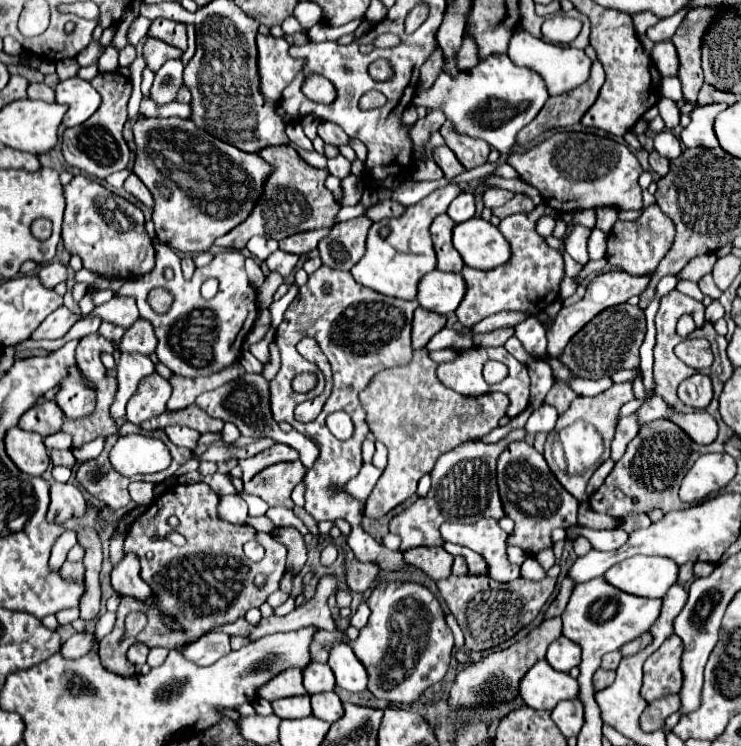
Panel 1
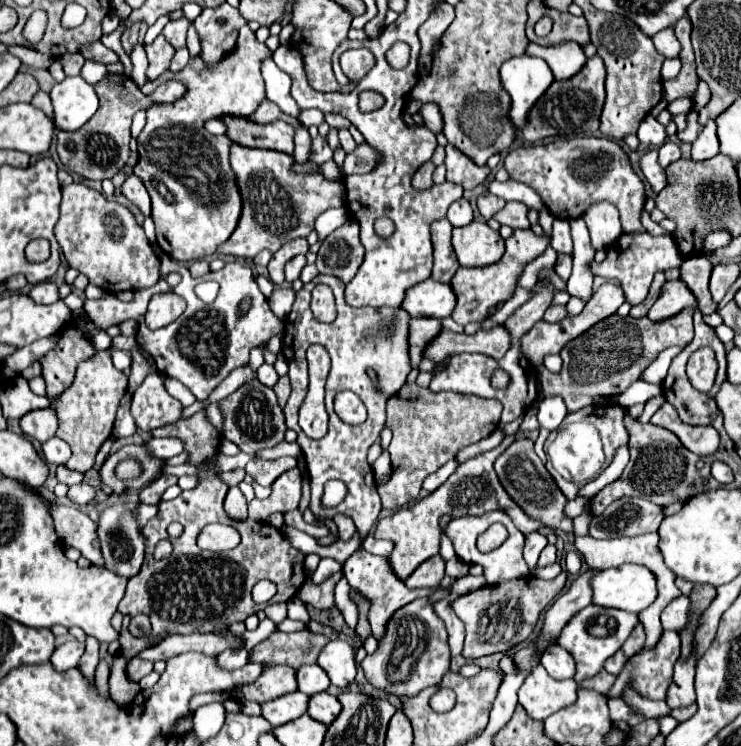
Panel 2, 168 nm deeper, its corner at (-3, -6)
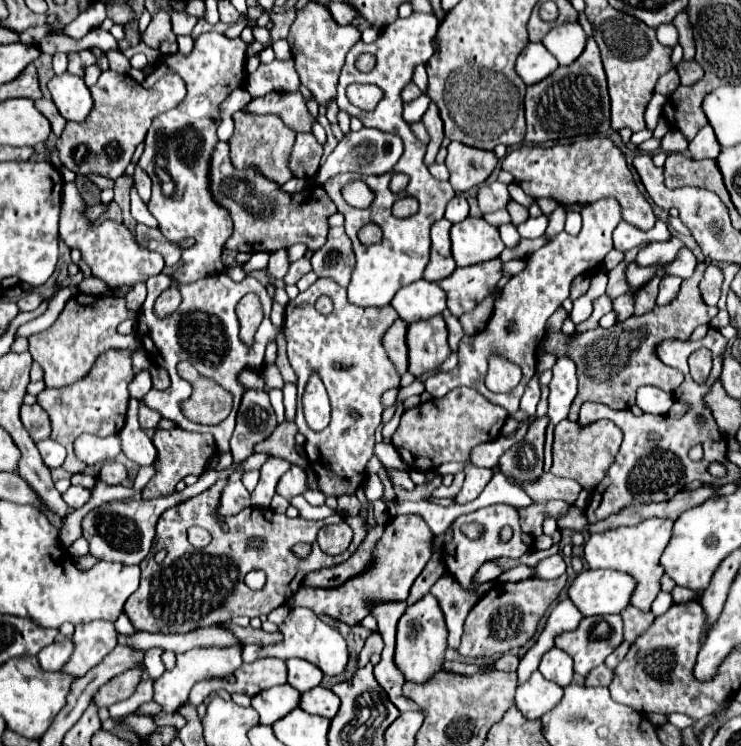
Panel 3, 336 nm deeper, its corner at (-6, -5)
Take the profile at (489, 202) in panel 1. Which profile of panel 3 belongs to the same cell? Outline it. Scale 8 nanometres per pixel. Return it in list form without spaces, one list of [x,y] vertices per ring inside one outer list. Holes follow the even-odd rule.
[[[495,181],[491,185],[483,183],[479,185],[477,191],[477,201],[479,201],[479,209],[481,213],[493,213],[499,209],[505,209],[505,205],[509,203],[509,193],[507,193],[507,185]]]

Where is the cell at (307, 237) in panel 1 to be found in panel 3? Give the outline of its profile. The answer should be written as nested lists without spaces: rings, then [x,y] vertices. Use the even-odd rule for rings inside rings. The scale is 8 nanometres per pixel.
[[[279,249],[275,253],[271,253],[269,257],[269,265],[267,265],[267,271],[273,279],[283,279],[285,273],[289,269],[289,261],[287,261],[287,251],[285,249]]]

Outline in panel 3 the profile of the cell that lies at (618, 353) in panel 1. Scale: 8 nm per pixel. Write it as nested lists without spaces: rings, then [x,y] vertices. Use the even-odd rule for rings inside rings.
[[[699,263],[695,275],[681,283],[679,295],[667,305],[655,305],[653,311],[637,317],[629,317],[623,323],[615,323],[611,329],[591,329],[579,335],[573,343],[567,343],[563,333],[547,333],[543,349],[555,355],[569,355],[577,363],[579,393],[571,405],[569,419],[577,421],[579,409],[585,401],[603,403],[611,409],[631,409],[635,405],[635,391],[641,385],[655,385],[665,393],[673,393],[683,383],[683,373],[667,367],[657,357],[657,345],[665,339],[689,339],[697,325],[709,323],[717,315],[717,307],[707,307],[699,295],[699,281],[705,271],[705,263]]]

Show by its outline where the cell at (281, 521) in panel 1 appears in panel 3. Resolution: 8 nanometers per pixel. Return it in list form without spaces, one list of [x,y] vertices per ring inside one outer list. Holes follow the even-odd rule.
[[[299,495],[299,497],[293,497],[293,499],[291,499],[291,505],[297,507],[297,509],[301,511],[301,517],[305,517],[305,519],[325,519],[325,517],[337,513],[335,509],[329,509],[327,505],[311,507],[311,505],[301,497],[301,495]]]

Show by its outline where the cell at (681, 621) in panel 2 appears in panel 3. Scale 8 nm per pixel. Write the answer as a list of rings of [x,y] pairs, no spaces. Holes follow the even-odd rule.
[[[659,593],[659,595],[657,595],[657,599],[653,601],[651,611],[653,611],[653,615],[655,615],[655,617],[659,617],[659,615],[663,615],[671,605],[673,605],[673,597],[671,597],[669,593]]]

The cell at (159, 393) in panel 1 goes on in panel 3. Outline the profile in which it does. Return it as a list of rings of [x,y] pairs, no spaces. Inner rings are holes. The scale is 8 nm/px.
[[[141,405],[141,409],[139,409],[139,425],[141,425],[141,429],[145,429],[145,427],[155,429],[159,421],[161,421],[159,413],[155,413],[155,411],[147,409],[145,405]]]

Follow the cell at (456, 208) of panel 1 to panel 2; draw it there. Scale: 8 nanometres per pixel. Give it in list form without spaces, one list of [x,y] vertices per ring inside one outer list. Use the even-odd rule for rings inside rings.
[[[466,198],[456,200],[456,202],[450,206],[446,218],[450,220],[452,226],[468,226],[468,224],[474,220],[474,218],[472,218],[472,206],[470,206],[470,202],[468,202]]]

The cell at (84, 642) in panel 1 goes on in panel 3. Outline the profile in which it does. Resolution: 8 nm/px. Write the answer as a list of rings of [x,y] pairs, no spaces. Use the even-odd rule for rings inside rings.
[[[61,639],[61,641],[55,641],[47,647],[43,647],[37,653],[41,669],[43,671],[61,671],[61,667],[67,663],[67,657],[71,655],[71,651],[73,651],[71,639]]]

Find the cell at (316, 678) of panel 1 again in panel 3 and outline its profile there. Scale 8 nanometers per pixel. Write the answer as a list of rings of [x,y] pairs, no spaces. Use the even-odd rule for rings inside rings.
[[[287,659],[285,663],[287,663],[287,683],[295,687],[299,693],[317,687],[323,679],[323,673],[303,659]]]

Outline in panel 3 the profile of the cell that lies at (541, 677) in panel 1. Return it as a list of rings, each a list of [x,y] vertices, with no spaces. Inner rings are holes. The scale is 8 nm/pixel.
[[[535,671],[523,685],[517,687],[515,707],[527,719],[541,719],[547,711],[551,711],[559,703],[561,697],[563,689]]]

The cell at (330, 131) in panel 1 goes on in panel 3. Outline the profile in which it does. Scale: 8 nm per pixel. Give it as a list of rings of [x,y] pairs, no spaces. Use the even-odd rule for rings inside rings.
[[[309,1],[303,9],[297,11],[297,19],[293,21],[293,25],[289,29],[287,41],[293,51],[293,61],[295,61],[295,69],[299,73],[299,79],[315,95],[319,105],[327,105],[327,101],[335,99],[339,71],[345,63],[349,49],[359,39],[361,39],[359,29],[355,29],[353,25],[343,25],[343,27],[337,25],[333,21],[331,13],[327,11],[327,7],[321,3]]]

